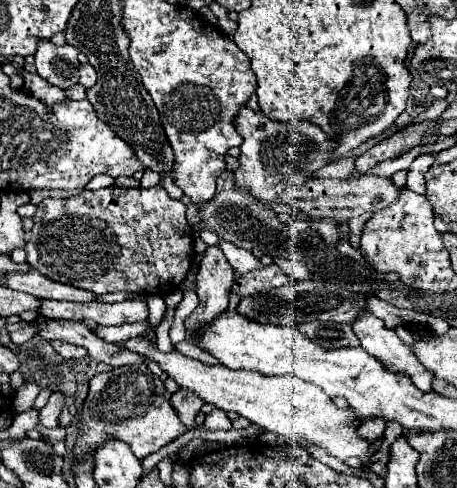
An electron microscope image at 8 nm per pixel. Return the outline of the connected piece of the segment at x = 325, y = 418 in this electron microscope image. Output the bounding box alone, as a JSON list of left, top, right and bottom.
[120,337,372,465]

